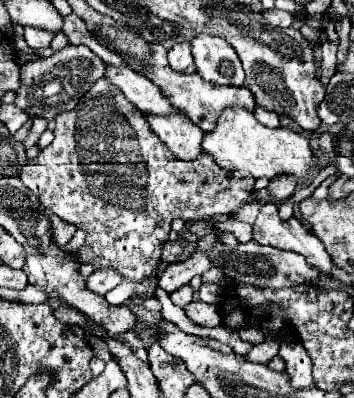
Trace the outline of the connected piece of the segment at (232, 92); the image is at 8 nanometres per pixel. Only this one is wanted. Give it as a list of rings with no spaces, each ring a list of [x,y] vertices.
[[[94,31],[92,33],[100,45],[104,45],[106,49],[110,49],[112,53],[116,53],[118,57],[122,57],[124,65],[132,67],[134,71],[138,71],[140,75],[148,77],[156,87],[160,87],[160,91],[164,93],[164,97],[168,97],[168,101],[172,101],[174,107],[182,109],[188,119],[192,123],[196,123],[202,131],[210,131],[216,127],[216,119],[218,115],[222,113],[222,109],[226,107],[232,107],[232,105],[242,105],[246,109],[254,109],[254,97],[252,93],[246,89],[246,87],[222,87],[222,85],[212,85],[208,81],[204,81],[198,73],[178,73],[174,71],[170,65],[168,65],[168,59],[166,59],[166,49],[160,45],[160,43],[150,43],[150,49],[152,49],[152,55],[150,59],[144,59],[144,61],[136,61],[136,59],[130,59],[126,53],[118,51],[112,43],[106,41],[106,37],[100,33],[100,31]]]

